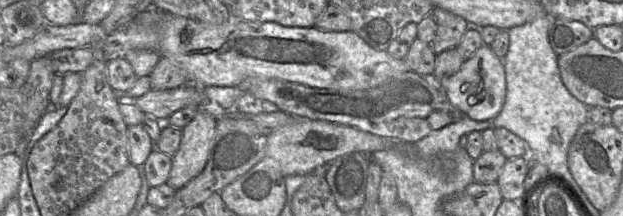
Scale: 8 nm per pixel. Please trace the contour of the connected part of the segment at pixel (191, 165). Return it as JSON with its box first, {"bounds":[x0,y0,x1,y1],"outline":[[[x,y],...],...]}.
{"bounds":[166,109,217,191],"outline":[[[200,109],[182,129],[181,143],[172,157],[172,167],[166,182],[175,191],[180,190],[203,171],[216,125],[217,118],[213,113]]]}

